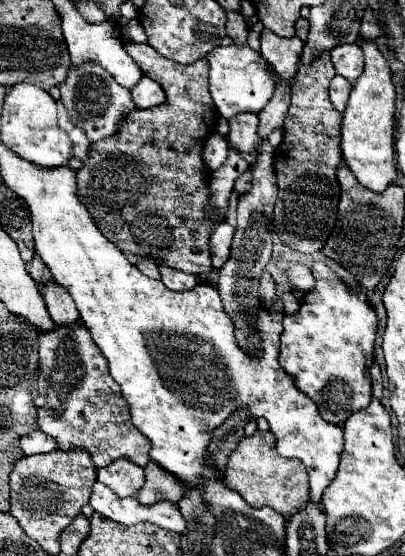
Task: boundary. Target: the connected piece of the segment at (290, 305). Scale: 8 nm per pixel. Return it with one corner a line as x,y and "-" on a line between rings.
283,292
281,300
283,300
283,312
285,314
295,314
299,310
299,300
295,298
293,292

